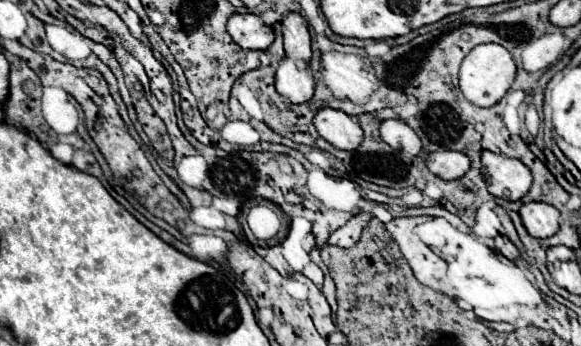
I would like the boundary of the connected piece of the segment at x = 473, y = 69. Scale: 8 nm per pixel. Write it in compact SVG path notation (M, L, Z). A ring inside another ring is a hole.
M484 43L474 47L460 65L460 89L468 101L478 107L492 107L510 89L516 77L516 65L512 55L498 43Z

